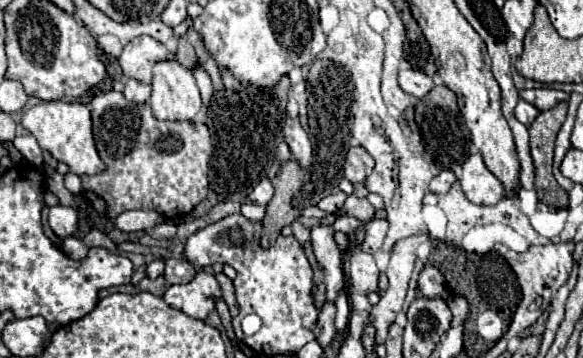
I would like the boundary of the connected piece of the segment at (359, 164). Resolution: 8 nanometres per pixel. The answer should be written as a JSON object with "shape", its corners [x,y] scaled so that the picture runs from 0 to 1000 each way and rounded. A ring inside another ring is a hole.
{"shape":[[[619,408],[602,413],[592,441],[592,497],[602,514],[626,508],[626,497],[640,480],[640,464],[643,464],[643,453],[626,413],[619,413]]]}

